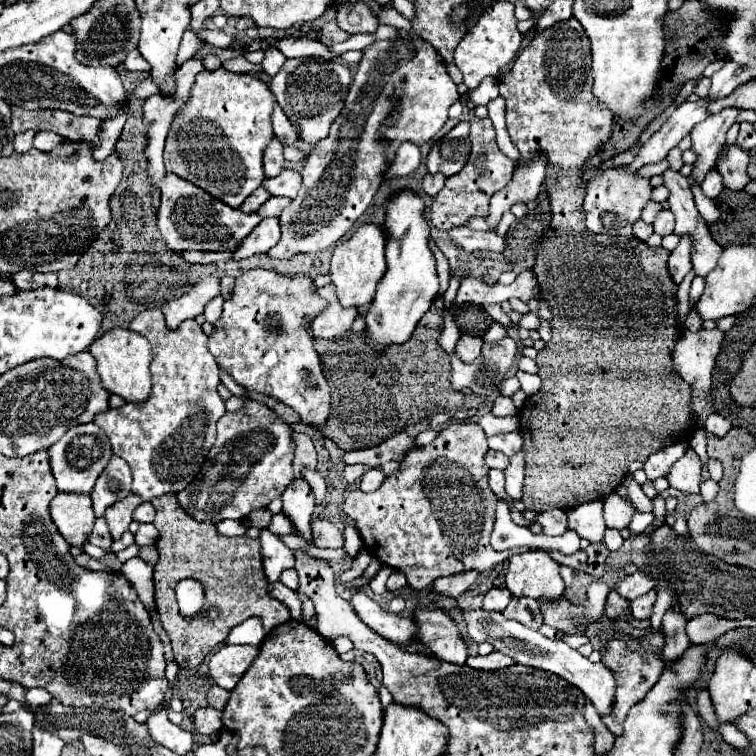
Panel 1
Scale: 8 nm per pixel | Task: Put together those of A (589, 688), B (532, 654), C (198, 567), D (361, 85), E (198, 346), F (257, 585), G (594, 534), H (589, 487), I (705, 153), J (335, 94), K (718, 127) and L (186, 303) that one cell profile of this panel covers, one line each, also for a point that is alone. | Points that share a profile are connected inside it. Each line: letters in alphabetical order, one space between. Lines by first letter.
A B
C F
D
E
G
H
I K
J
L

